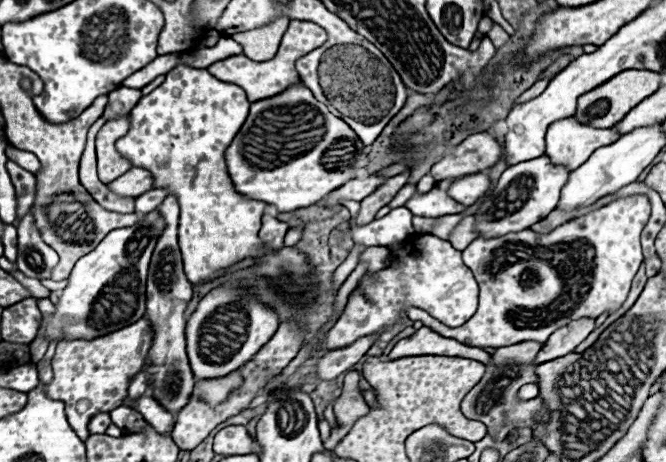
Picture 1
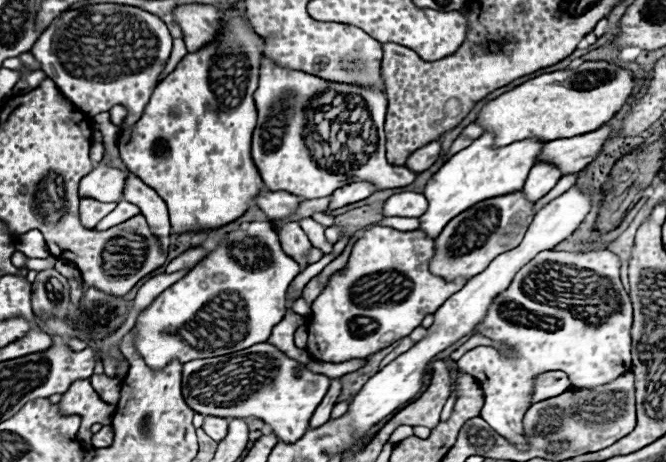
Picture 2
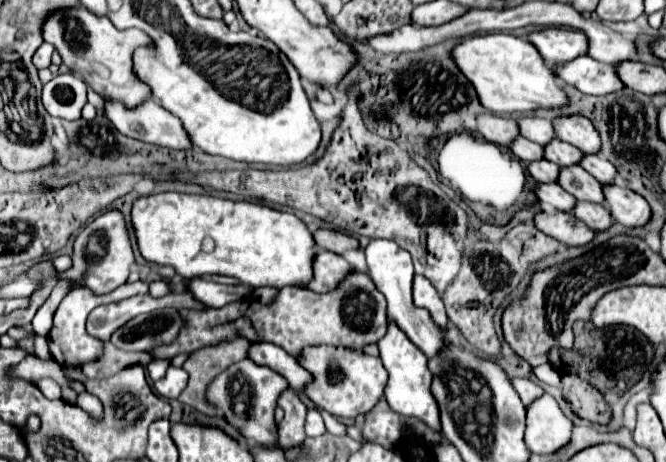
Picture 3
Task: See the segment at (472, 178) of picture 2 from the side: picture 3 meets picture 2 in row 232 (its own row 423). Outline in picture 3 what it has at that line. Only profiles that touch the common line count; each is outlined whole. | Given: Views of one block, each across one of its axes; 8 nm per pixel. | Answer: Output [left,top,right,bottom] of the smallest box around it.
[378,320,440,430]

